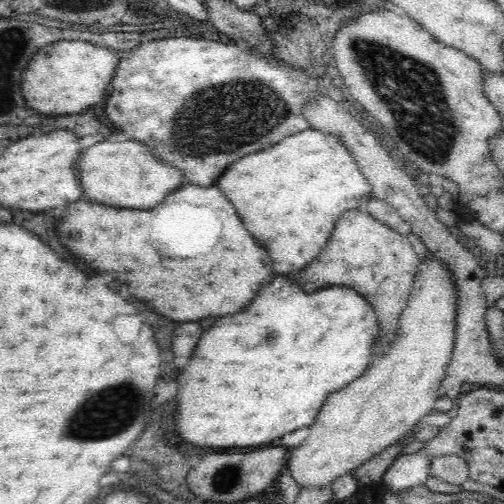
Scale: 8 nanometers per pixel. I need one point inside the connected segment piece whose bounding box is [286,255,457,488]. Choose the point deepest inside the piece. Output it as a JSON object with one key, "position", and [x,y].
{"position":[369,414]}

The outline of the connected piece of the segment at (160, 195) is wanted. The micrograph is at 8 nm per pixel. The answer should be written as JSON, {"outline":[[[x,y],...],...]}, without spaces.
{"outline":[[[108,139],[86,148],[78,158],[78,176],[84,194],[106,206],[154,208],[186,183],[180,169],[158,159],[146,146],[134,139],[120,142]]]}

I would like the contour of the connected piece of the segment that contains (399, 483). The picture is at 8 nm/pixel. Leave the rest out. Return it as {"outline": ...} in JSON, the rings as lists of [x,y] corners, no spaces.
{"outline":[[[421,452],[402,455],[390,466],[380,478],[384,490],[390,493],[400,493],[414,486],[425,484],[429,477],[432,456],[424,456]]]}

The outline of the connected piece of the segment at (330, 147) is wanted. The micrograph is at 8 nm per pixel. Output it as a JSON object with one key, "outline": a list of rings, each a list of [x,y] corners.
{"outline":[[[312,127],[287,136],[286,140],[280,140],[278,144],[274,144],[274,148],[254,152],[230,164],[215,184],[236,206],[250,234],[268,252],[272,252],[270,256],[274,260],[276,274],[288,274],[288,272],[296,272],[304,268],[314,256],[318,256],[316,252],[322,252],[340,214],[344,210],[363,208],[365,197],[372,198],[371,186],[361,173],[348,148],[342,144],[340,139],[336,139],[336,136],[326,135]]]}

